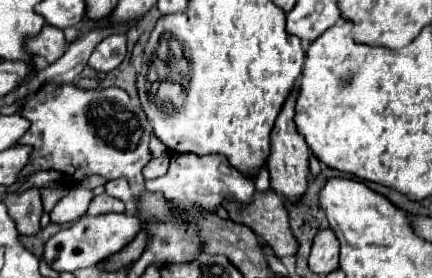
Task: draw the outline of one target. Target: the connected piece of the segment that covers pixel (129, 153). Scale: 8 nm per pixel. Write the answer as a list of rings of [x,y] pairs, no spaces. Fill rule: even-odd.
[[[45,84],[39,92],[25,100],[21,116],[25,116],[31,126],[19,142],[35,146],[21,176],[53,168],[65,174],[63,182],[67,186],[83,180],[85,176],[101,174],[107,180],[127,178],[135,194],[143,190],[145,178],[141,170],[153,158],[149,150],[153,130],[145,112],[131,104],[125,90],[115,86],[79,90],[73,84]]]

